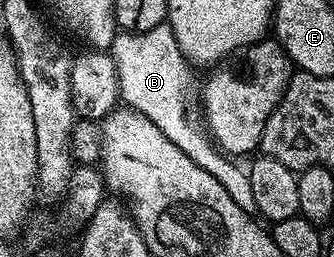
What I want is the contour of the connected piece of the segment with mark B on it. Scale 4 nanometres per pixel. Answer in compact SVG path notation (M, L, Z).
M161 25L139 32L129 47L124 39L127 38L117 38L114 44L116 73L120 76L123 102L150 117L150 121L154 121L154 125L158 125L158 129L162 129L162 133L166 133L166 137L170 137L170 141L174 141L174 145L190 157L190 161L196 163L196 151L204 151L204 159L218 159L217 152L204 139L199 139L180 116L180 78L184 75L186 60L171 30Z

